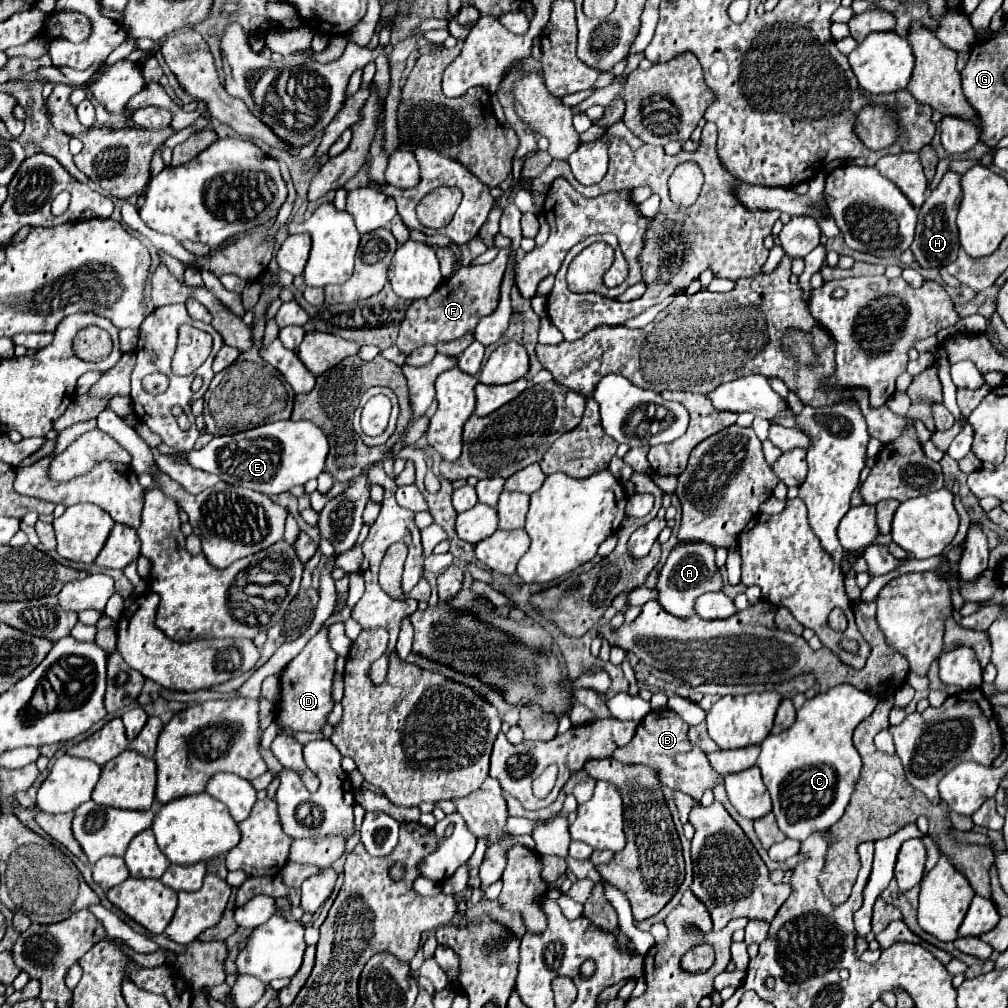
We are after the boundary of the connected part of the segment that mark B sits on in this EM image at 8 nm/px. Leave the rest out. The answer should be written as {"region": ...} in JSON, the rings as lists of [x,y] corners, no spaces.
{"region":[[[670,709],[664,711],[650,711],[638,725],[634,741],[630,745],[624,745],[622,749],[616,749],[612,755],[616,761],[622,761],[624,765],[646,765],[654,769],[660,777],[660,783],[682,791],[690,795],[692,799],[700,799],[702,791],[706,787],[714,787],[718,783],[718,773],[710,767],[706,761],[706,753],[700,751],[696,745],[688,739],[688,725],[682,721],[682,717]]]}

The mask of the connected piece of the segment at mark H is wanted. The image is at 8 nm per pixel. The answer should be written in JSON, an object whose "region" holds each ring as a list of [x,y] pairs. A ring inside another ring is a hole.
{"region":[[[946,171],[940,185],[932,191],[932,195],[924,201],[924,205],[918,211],[918,227],[916,237],[912,243],[912,253],[916,261],[922,267],[934,267],[940,269],[956,259],[960,243],[958,243],[958,227],[956,227],[956,215],[962,201],[962,187],[960,187],[960,175],[956,171]]]}

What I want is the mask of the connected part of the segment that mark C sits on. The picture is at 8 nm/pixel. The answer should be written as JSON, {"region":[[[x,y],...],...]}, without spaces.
{"region":[[[842,683],[832,687],[828,693],[818,693],[816,697],[808,699],[798,711],[798,719],[790,729],[778,735],[768,735],[764,739],[764,743],[760,745],[762,751],[758,757],[758,767],[762,771],[764,785],[772,795],[772,813],[776,815],[776,823],[786,837],[804,841],[814,831],[832,827],[844,815],[844,809],[850,803],[862,771],[862,757],[856,753],[858,749],[852,743],[852,733],[856,725],[874,711],[876,703],[878,701],[872,695],[856,689],[854,685]]]}

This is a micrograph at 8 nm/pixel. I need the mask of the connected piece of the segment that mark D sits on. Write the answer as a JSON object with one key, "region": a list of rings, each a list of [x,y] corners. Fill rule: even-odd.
{"region":[[[322,627],[310,641],[308,645],[284,667],[280,673],[280,701],[276,707],[276,725],[278,733],[320,733],[322,727],[328,723],[328,713],[334,707],[332,699],[332,683],[334,683],[334,673],[336,673],[336,653],[330,649],[328,643],[328,627]]]}

